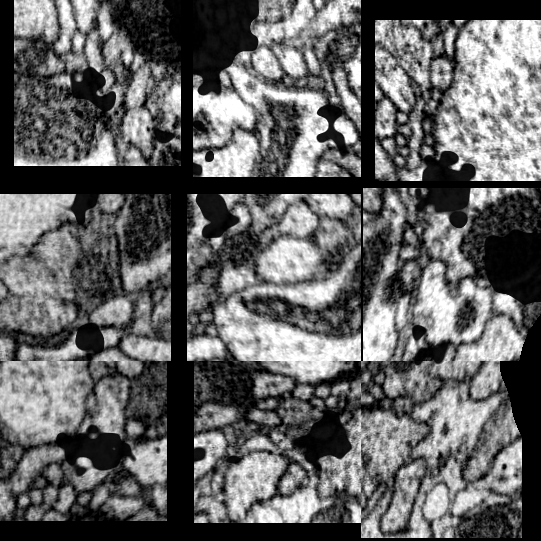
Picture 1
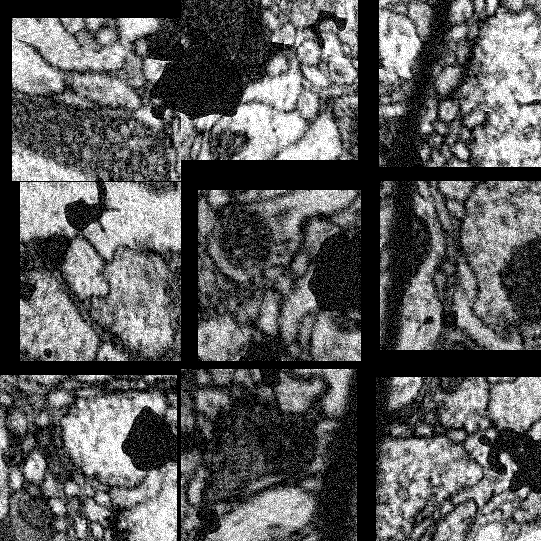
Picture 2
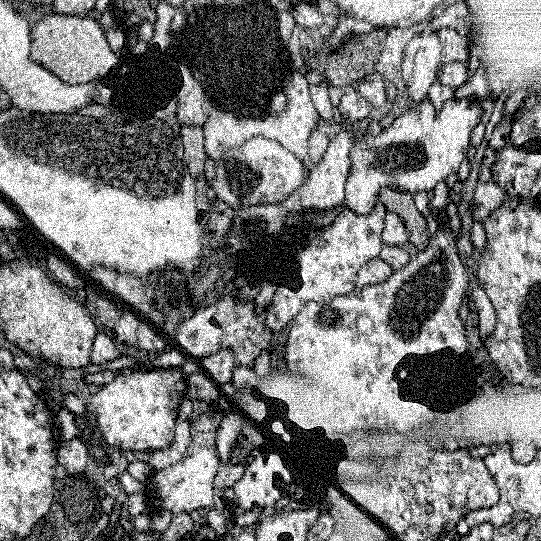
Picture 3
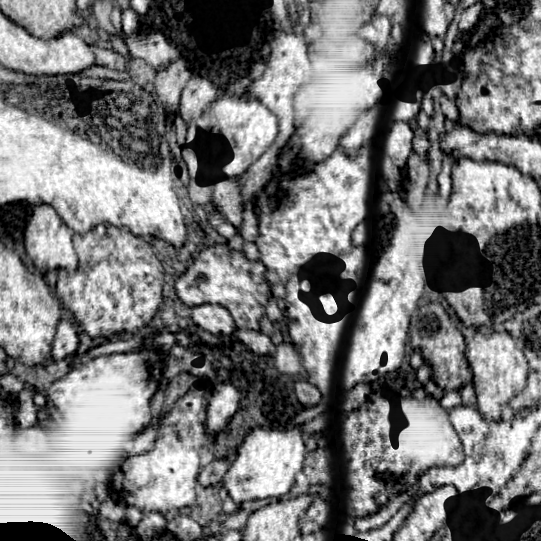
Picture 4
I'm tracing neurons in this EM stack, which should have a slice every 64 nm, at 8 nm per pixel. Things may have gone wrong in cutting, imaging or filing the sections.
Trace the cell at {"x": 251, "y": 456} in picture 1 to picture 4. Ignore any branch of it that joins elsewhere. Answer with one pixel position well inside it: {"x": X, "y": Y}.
{"x": 269, "y": 534}

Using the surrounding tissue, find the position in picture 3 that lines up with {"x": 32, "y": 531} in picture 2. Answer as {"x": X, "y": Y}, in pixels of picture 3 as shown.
{"x": 72, "y": 515}

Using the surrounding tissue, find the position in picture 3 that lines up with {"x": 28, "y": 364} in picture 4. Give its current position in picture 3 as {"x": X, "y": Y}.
{"x": 68, "y": 373}

